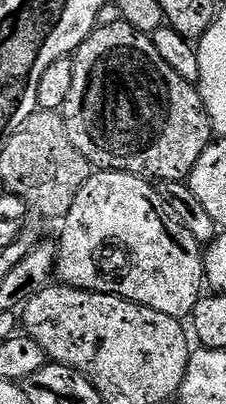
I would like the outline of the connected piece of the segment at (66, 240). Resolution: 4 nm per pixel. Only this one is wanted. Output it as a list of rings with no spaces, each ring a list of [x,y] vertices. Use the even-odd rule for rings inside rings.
[[[102,170],[101,172],[91,173],[90,178],[84,184],[84,188],[80,188],[76,200],[72,200],[72,208],[66,213],[61,226],[62,235],[57,235],[56,238],[58,244],[56,278],[59,283],[74,286],[78,290],[115,294],[121,298],[127,298],[130,302],[152,308],[156,312],[164,312],[164,316],[172,316],[179,320],[189,319],[193,315],[198,299],[203,297],[204,294],[204,275],[202,273],[203,247],[194,239],[192,232],[188,232],[188,228],[184,228],[184,224],[180,224],[178,219],[171,214],[165,200],[158,195],[157,189],[147,179],[140,178],[137,174],[126,174],[122,170]]]

